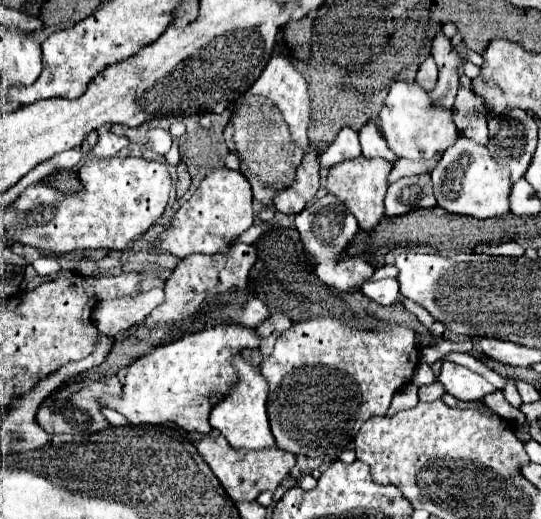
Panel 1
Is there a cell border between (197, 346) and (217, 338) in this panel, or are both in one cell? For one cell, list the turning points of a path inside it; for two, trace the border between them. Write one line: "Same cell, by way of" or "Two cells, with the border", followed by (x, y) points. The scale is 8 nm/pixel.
Same cell, by way of (209, 351)

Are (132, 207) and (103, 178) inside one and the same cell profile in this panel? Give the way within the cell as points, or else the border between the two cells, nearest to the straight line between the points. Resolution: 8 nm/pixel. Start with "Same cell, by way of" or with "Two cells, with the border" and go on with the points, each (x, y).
Same cell, by way of (121, 192)

